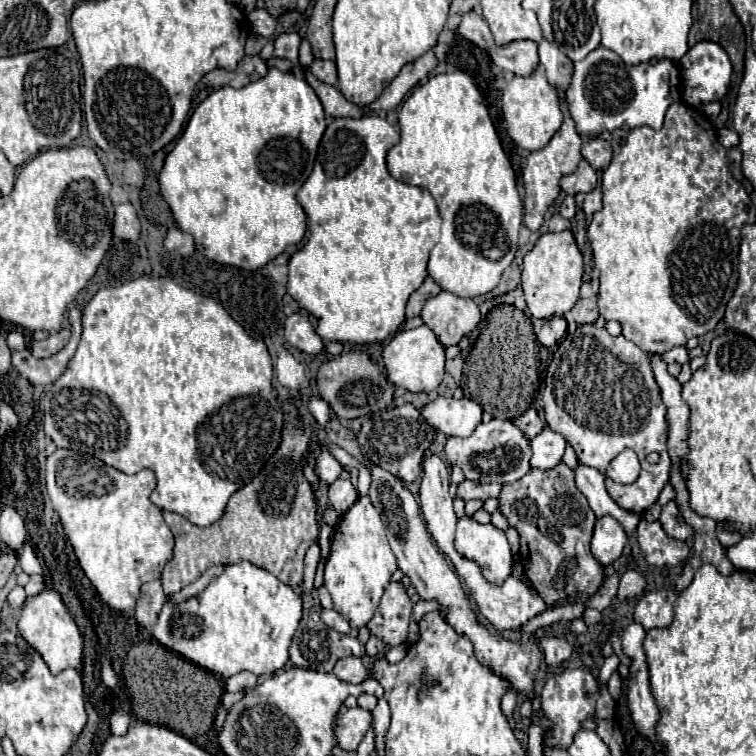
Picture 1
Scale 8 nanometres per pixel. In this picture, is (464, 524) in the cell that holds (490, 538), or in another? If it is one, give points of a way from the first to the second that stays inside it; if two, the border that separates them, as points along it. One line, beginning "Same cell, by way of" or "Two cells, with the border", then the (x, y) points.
Same cell, by way of (477, 532)

